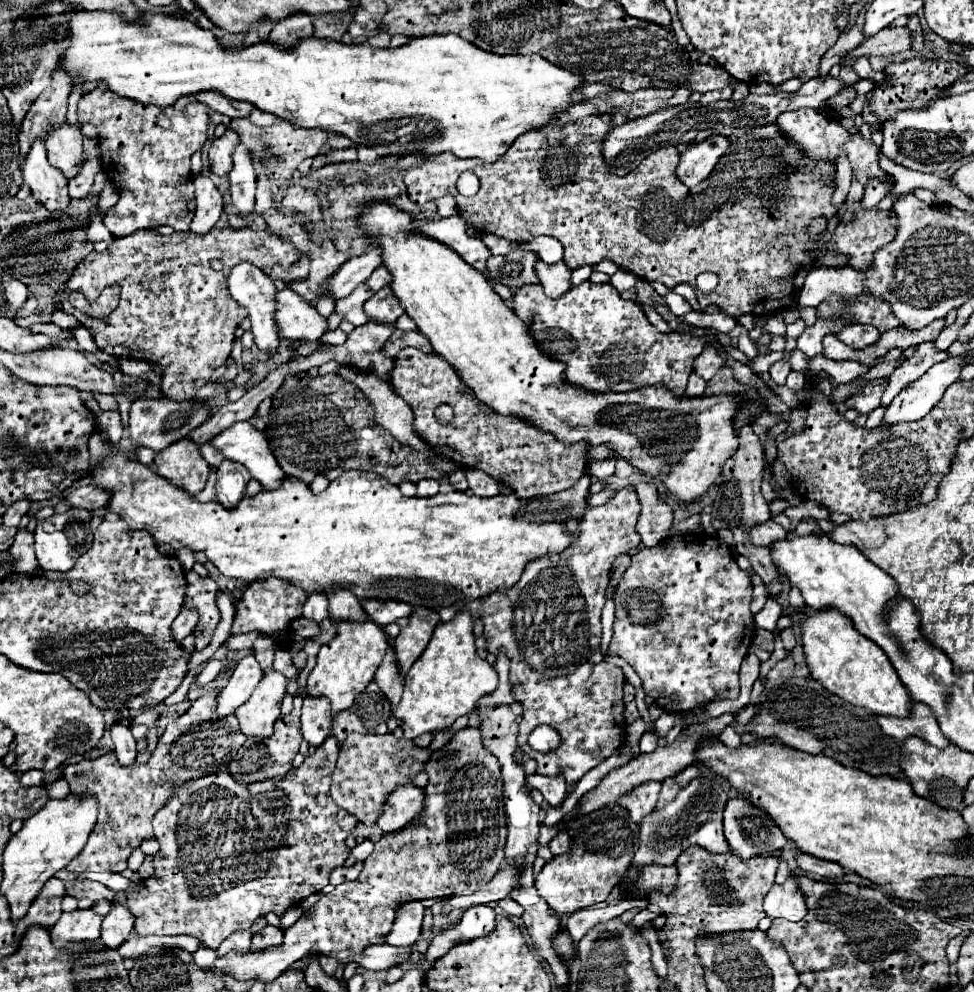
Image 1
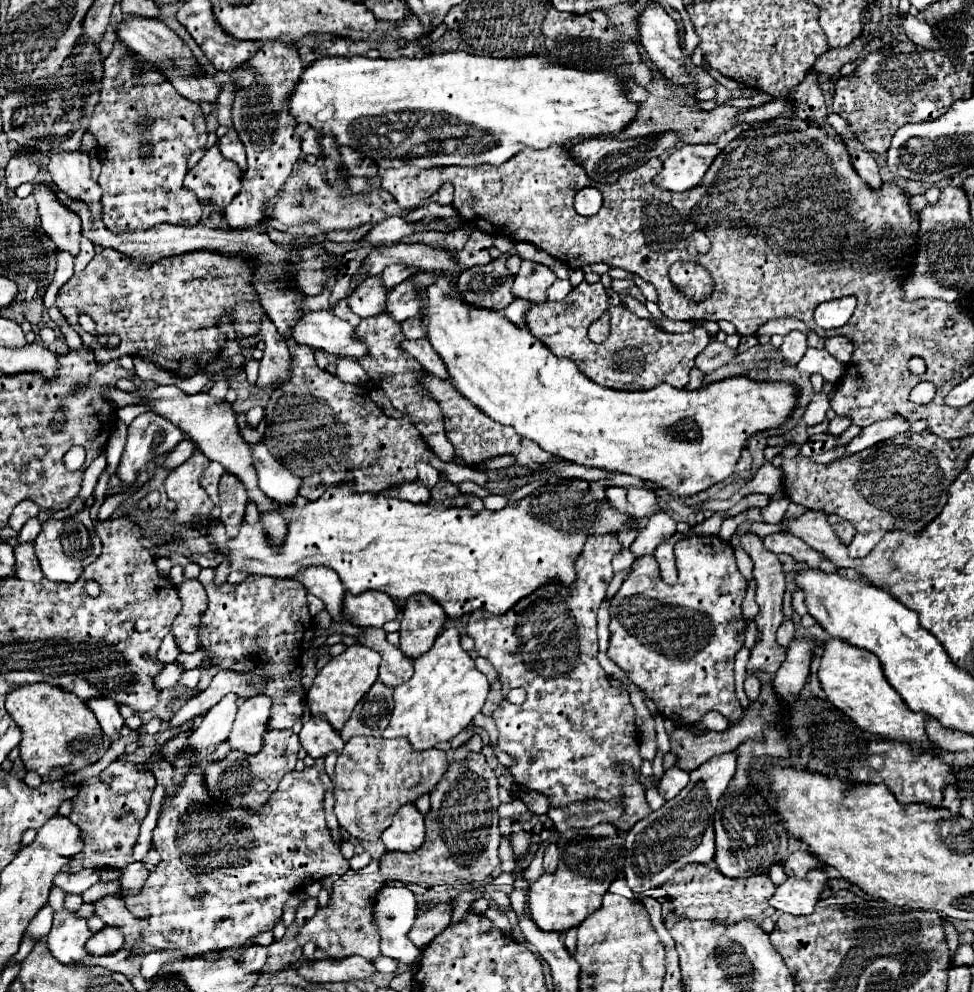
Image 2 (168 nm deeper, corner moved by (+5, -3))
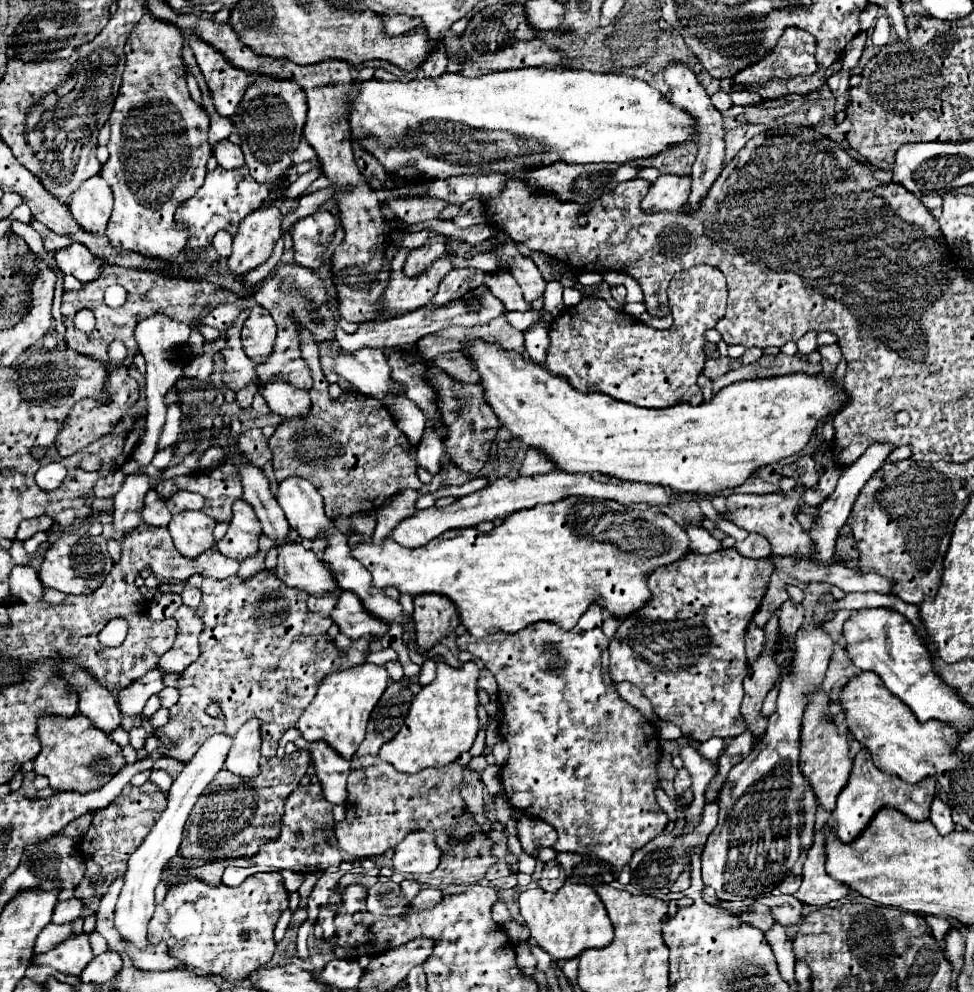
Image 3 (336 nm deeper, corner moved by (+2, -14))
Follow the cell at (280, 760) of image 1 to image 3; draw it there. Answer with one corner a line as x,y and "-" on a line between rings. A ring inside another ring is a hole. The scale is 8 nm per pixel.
298,749
292,755
286,755
282,759
278,757
264,759
260,767
260,775
254,779
244,779
240,775
232,775
226,769
220,769
218,775
212,779
212,783
196,801
194,811
186,821
184,839
180,845
180,855
210,853
208,861
212,861
214,865
192,869
192,871
180,871
180,869
176,871
176,867
166,867
162,873
162,881
166,885
172,885
180,875
192,873
210,885
218,885
224,867
250,867
252,865
250,859
254,853
258,853
260,845
270,839
276,839
276,835
280,833
284,801
298,787
308,765
310,765
308,751

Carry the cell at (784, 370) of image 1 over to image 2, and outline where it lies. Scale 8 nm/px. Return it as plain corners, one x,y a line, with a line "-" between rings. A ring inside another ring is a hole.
789,332
783,338
781,354
785,356
785,360
789,360
789,364
797,364
803,358
805,350
807,350
807,334
803,334
803,332

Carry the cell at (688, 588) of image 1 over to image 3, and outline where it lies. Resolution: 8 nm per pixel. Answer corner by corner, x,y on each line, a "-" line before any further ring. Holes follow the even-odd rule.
720,549
720,551
710,553
710,555
688,553
686,557
678,559
678,563
658,567
648,577
648,589
652,593
650,601
644,607
640,607
638,611
634,611
632,615
628,615
626,619
622,619
614,639
610,641
608,651
610,651
610,677
612,677
612,681
614,683
630,681
632,685
636,685
644,693
644,697
652,703
654,713
658,715
658,719
670,721
670,723
678,725
682,729
684,737
690,739
690,741
698,741
700,743
700,741
706,741
710,737
736,737
736,735
744,733
746,723
744,723
744,717
740,713
740,703
742,703
742,697
744,697
742,679
746,677
746,671
748,671
746,653
744,653
744,635
746,635
748,623
752,621
754,611
758,609
758,605
760,605
760,601
764,597
764,587
766,587
772,571
774,571
774,565
768,563
766,559
748,559
748,557
742,557
736,549

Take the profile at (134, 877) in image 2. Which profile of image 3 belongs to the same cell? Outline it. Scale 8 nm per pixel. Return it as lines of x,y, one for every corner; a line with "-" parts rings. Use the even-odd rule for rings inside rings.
212,735
204,741
204,745
196,751
196,755
184,765
182,773
174,779
170,791
168,791
168,807
162,813
162,817
156,821
152,831
146,835
144,843
130,855
128,869
124,875
124,887
116,903
116,929
122,939
132,941
136,947
146,947
146,925
154,913
154,889
160,881
160,875
168,863
170,857
178,853
180,841
182,841
182,829
184,823
196,803
196,799
202,795
206,785
214,779
214,775
224,767
228,747
232,747
230,735

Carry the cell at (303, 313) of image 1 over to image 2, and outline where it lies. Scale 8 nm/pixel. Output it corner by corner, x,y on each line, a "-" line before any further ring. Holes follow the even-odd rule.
303,312
297,328
293,328
293,340
337,358
361,360
367,356
367,346
355,338
355,326
333,312

